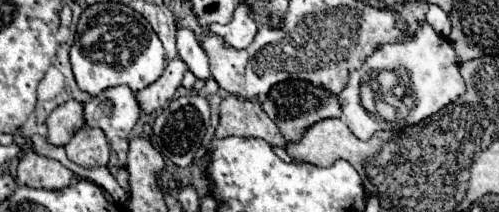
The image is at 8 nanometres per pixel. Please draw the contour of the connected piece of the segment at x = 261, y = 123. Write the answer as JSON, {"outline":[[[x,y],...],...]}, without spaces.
{"outline":[[[227,96],[221,106],[221,122],[215,130],[215,136],[255,136],[263,138],[271,146],[285,146],[285,138],[281,136],[275,122],[263,112],[259,102],[243,100],[239,96]]]}

